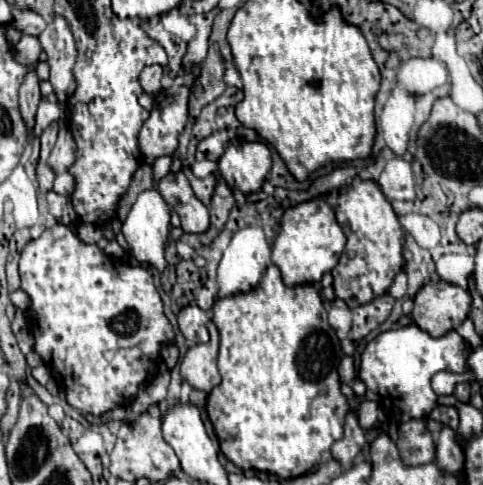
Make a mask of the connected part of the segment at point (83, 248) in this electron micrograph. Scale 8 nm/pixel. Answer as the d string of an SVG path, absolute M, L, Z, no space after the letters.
M54 224L54 226L46 228L40 238L28 242L28 246L24 248L24 252L20 256L20 278L22 278L22 290L30 296L28 318L30 318L30 332L34 334L34 342L36 342L34 348L36 348L38 356L46 362L46 366L52 370L52 376L60 382L60 386L64 390L64 396L66 396L66 402L70 406L74 406L76 410L80 410L82 414L100 416L100 414L112 410L114 406L134 398L138 388L140 388L140 384L148 378L148 372L152 372L156 368L156 360L158 360L158 354L160 354L162 346L174 342L174 330L172 330L172 324L168 322L168 318L164 316L162 300L160 300L160 294L158 294L158 290L154 286L152 274L142 266L134 268L134 266L130 266L126 262L108 258L96 244L86 244L76 234L72 234L70 226Z

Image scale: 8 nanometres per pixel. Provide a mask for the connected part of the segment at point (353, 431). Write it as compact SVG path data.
M354 408L354 410L350 410L346 414L344 438L338 440L332 446L332 456L336 460L340 460L344 468L350 468L354 458L356 458L356 454L362 450L364 444L366 444L366 436L364 436L364 430L358 424L358 408Z

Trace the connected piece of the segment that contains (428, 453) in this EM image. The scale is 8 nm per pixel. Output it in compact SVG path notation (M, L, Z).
M408 420L398 430L396 446L400 450L400 458L408 466L420 466L434 462L436 444L432 434L428 432L424 420Z

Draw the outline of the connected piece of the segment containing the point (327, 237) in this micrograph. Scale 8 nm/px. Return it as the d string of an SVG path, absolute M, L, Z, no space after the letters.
M320 196L284 212L282 230L272 246L272 264L282 272L282 280L286 286L318 284L322 276L326 272L332 272L332 268L336 266L336 260L340 258L344 244L346 236L340 230L332 208Z

